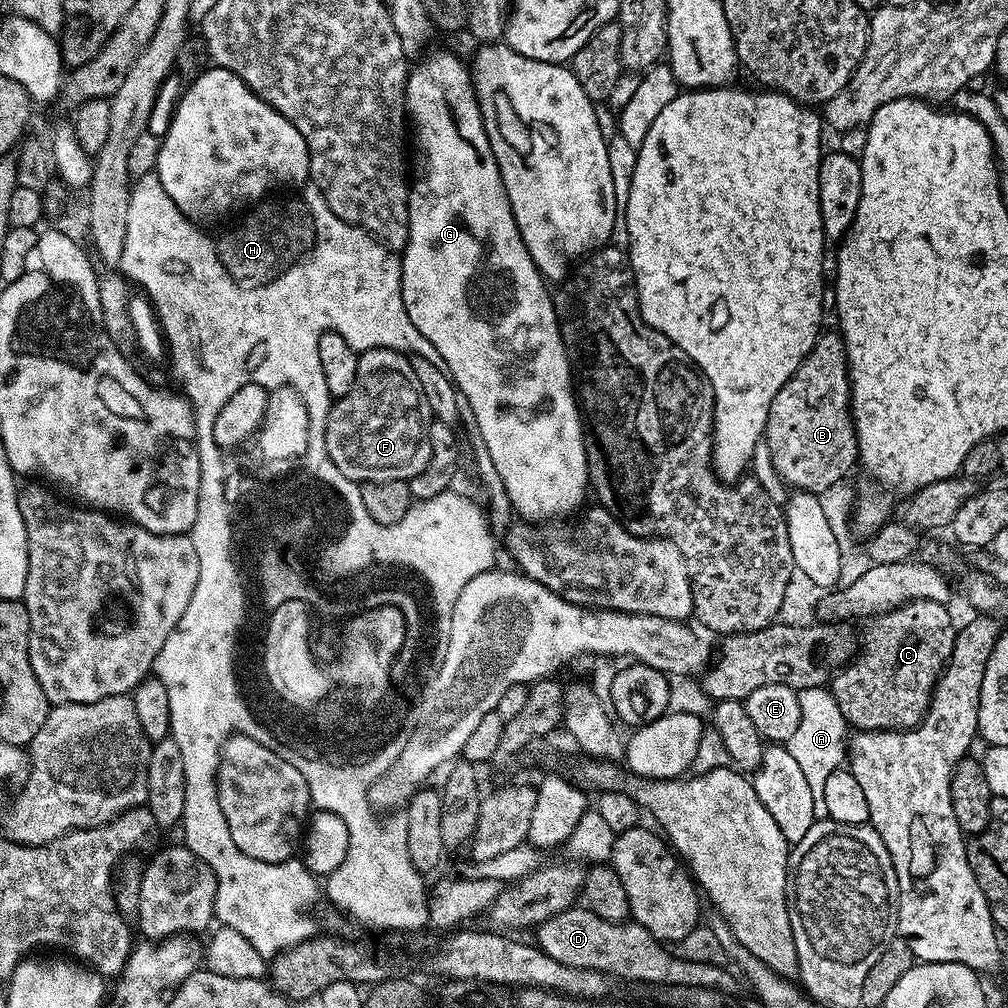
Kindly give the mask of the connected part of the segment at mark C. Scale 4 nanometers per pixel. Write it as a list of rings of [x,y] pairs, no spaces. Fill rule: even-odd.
[[[912,600],[895,608],[892,612],[882,612],[871,617],[862,628],[862,647],[851,661],[831,677],[830,689],[835,702],[842,710],[847,723],[853,729],[864,732],[895,732],[905,728],[915,728],[928,714],[928,704],[932,692],[944,667],[954,650],[958,624],[952,621],[948,613],[948,604],[939,604],[933,600]]]

